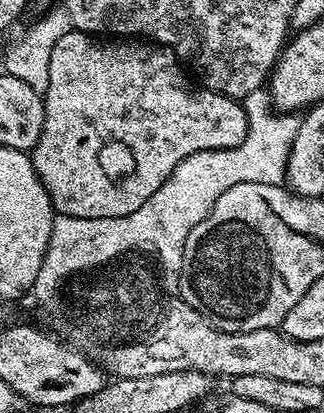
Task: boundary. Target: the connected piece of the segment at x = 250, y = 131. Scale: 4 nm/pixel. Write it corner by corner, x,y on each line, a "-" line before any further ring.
255,93
246,96
244,100
246,114
248,116
248,126
246,136
234,147
217,147
215,151
197,151
180,165
140,205
138,209
127,215
104,217
103,219
85,219
84,217
72,217
71,215
59,214
54,221
52,237
48,241
48,249
44,253
44,261
40,265
40,273
34,283
46,283
52,285
59,283
62,275
67,275
69,271
74,271
78,267
90,267
90,263
98,263
101,259
110,259
110,255
122,251
122,247
155,247
160,249
162,260
166,262
167,273
178,273
182,269
182,254
184,253
184,241
200,221
208,217
210,210
216,205
216,201
222,193
232,189
232,185
241,183
276,183
281,184
286,179
286,166
289,164
290,150
298,132
299,116
294,113
279,113
272,109
272,104
265,94

